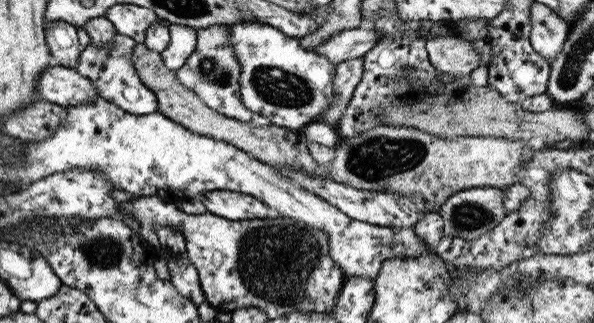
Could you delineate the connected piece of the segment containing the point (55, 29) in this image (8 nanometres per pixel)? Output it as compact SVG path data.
M58 19L47 23L44 30L51 55L58 65L75 68L81 53L77 26Z

